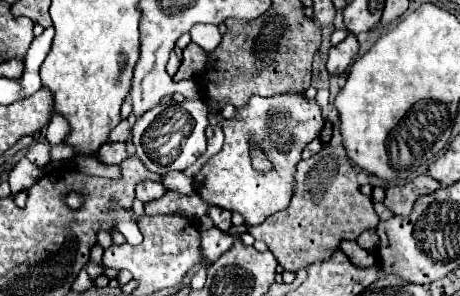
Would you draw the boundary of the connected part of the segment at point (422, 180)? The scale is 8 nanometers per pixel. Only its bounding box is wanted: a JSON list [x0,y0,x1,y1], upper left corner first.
[384,174,440,216]

